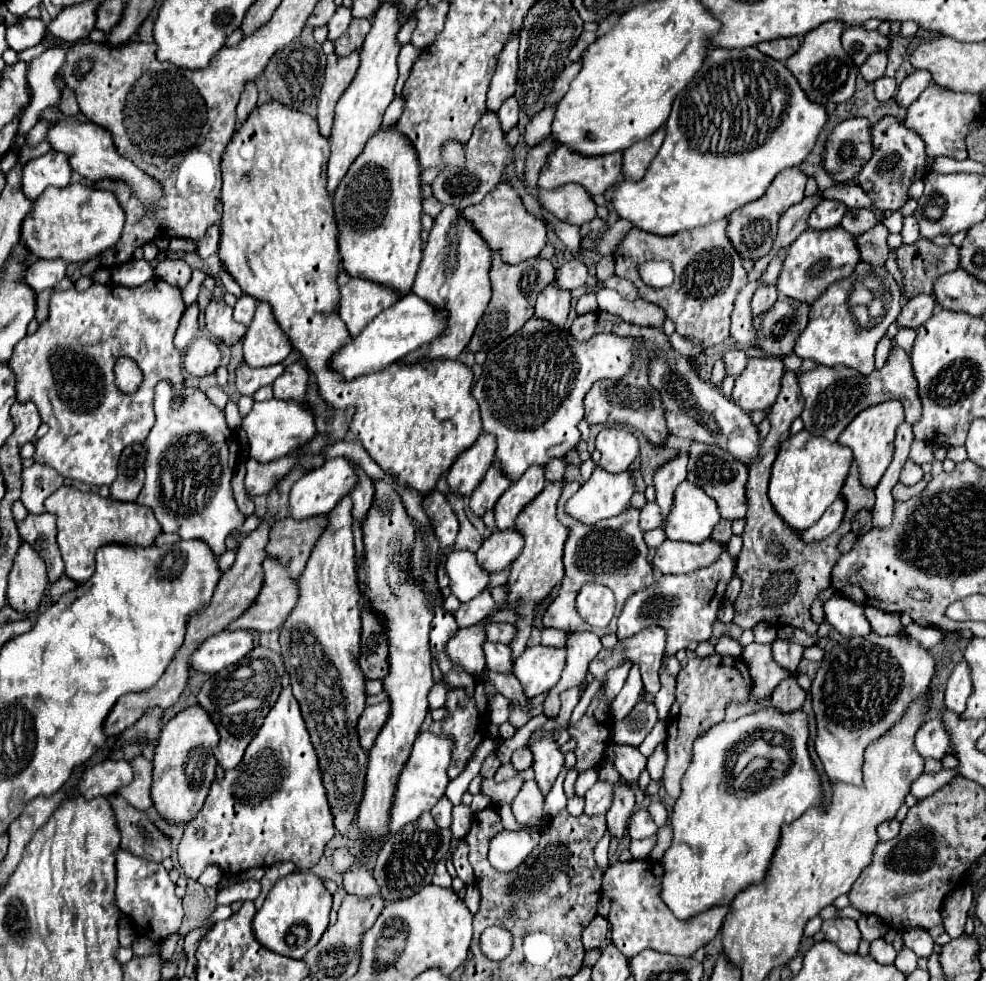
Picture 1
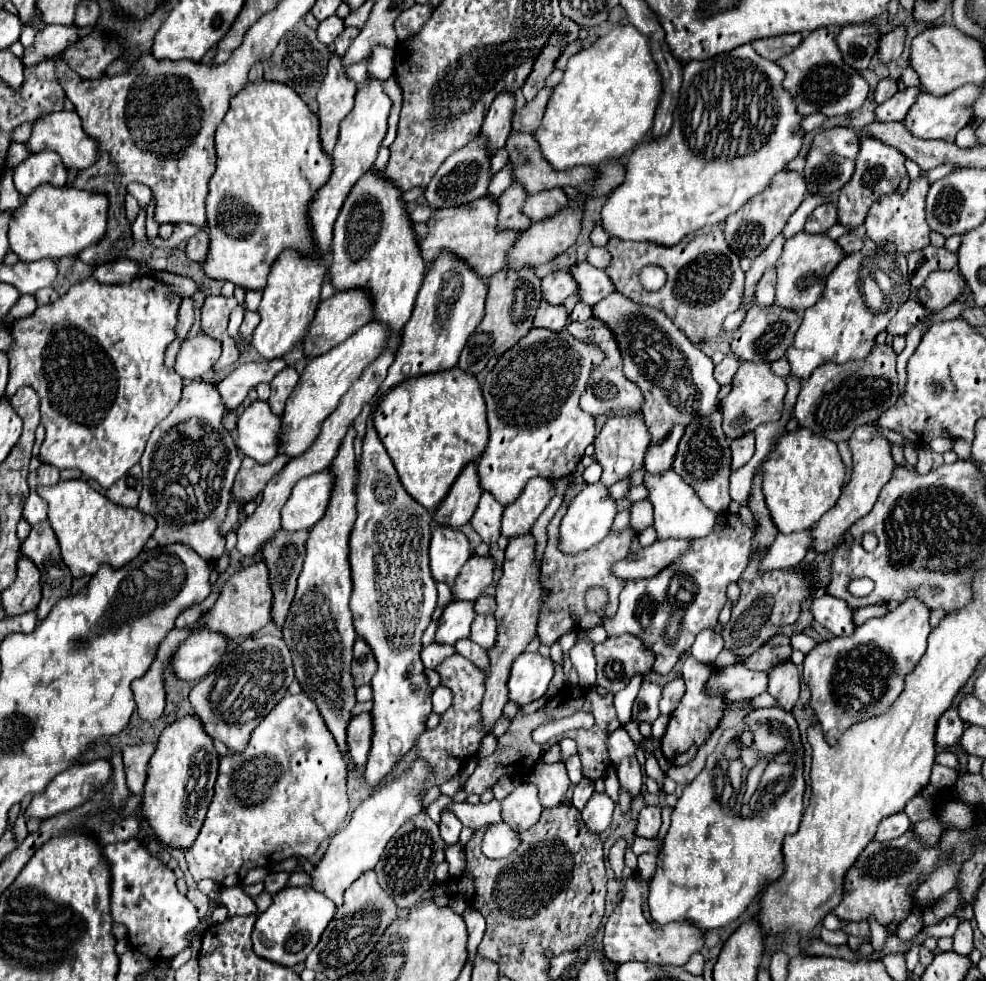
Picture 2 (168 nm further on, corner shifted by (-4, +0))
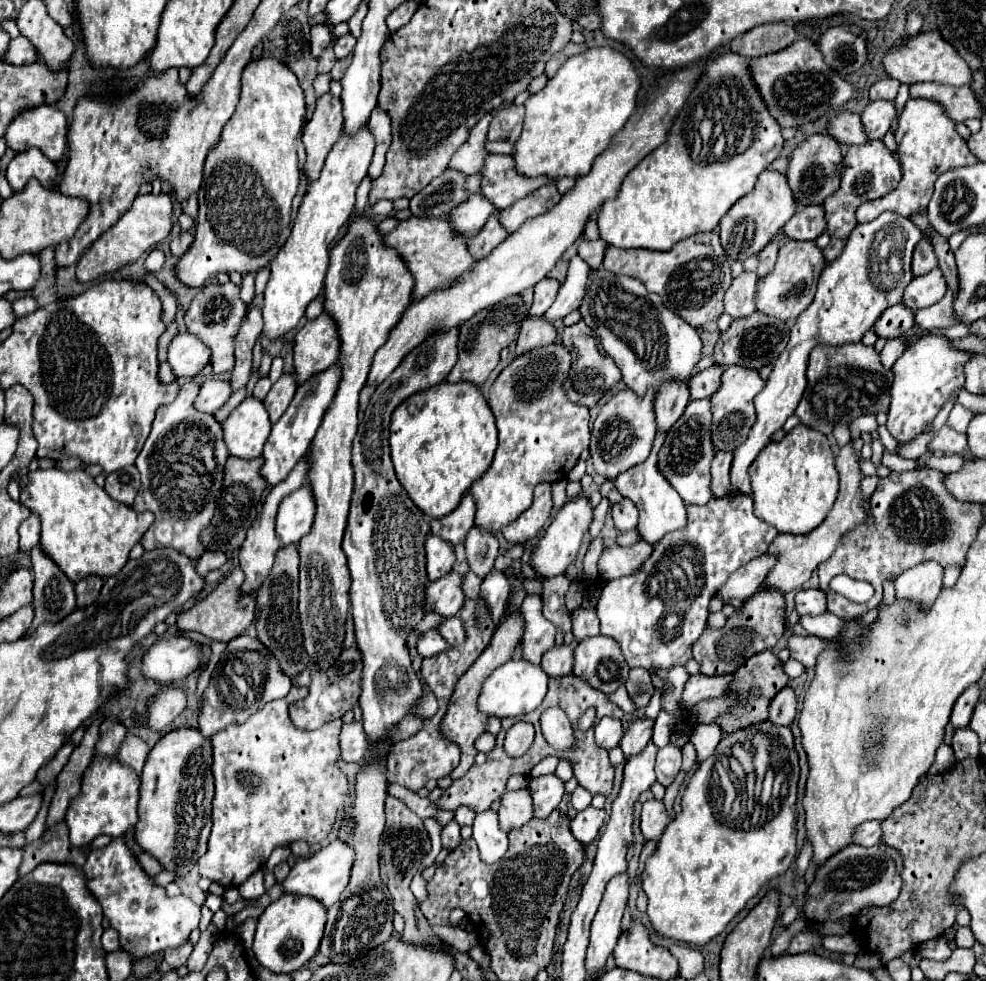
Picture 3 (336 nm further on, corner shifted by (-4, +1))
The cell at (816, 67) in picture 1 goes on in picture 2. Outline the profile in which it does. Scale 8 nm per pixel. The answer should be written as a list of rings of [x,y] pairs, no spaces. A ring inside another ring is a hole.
[[[827,28],[813,30],[797,50],[779,60],[779,66],[783,66],[787,74],[787,88],[791,90],[797,110],[803,116],[815,112],[821,112],[827,118],[847,114],[851,110],[857,110],[869,92],[865,78],[843,60],[843,54],[835,42],[835,34]]]

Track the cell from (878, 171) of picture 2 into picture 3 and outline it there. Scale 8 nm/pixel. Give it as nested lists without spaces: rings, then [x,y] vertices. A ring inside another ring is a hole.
[[[869,141],[863,145],[853,145],[847,149],[841,161],[841,183],[839,189],[825,199],[823,209],[827,215],[827,233],[837,239],[847,239],[851,229],[857,225],[855,211],[861,203],[881,199],[887,195],[895,185],[901,181],[901,169],[899,161],[893,157],[893,153],[885,147],[883,141]]]

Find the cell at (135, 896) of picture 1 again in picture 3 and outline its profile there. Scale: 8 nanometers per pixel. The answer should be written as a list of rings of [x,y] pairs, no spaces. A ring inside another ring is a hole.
[[[119,837],[107,847],[95,849],[87,855],[83,875],[89,893],[99,901],[109,925],[119,933],[121,949],[135,959],[183,945],[201,921],[201,907],[185,895],[167,897],[165,889],[155,885],[153,879],[137,865],[133,853]]]

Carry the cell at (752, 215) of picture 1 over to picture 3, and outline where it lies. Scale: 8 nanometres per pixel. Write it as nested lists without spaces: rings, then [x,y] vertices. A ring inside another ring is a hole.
[[[765,169],[751,193],[741,197],[729,213],[721,219],[721,245],[725,253],[737,261],[745,261],[747,257],[759,253],[793,217],[795,213],[795,199],[791,197],[791,189],[787,189],[787,179],[783,173]]]

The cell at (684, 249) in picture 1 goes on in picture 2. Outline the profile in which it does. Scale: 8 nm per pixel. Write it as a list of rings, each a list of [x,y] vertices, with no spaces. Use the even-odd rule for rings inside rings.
[[[721,224],[711,226],[707,234],[689,234],[675,246],[611,238],[605,248],[613,256],[611,266],[607,266],[605,272],[611,280],[615,280],[617,292],[641,306],[653,306],[665,312],[693,344],[717,338],[723,330],[725,316],[735,312],[743,302],[745,272],[739,268],[739,256],[727,246]],[[645,264],[665,268],[667,284],[663,290],[645,292],[637,284],[637,270]]]

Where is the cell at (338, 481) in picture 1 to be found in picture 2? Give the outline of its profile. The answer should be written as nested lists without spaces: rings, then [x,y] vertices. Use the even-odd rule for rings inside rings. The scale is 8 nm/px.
[[[331,470],[317,472],[299,480],[281,510],[281,526],[289,532],[315,526],[331,500],[335,476]]]

